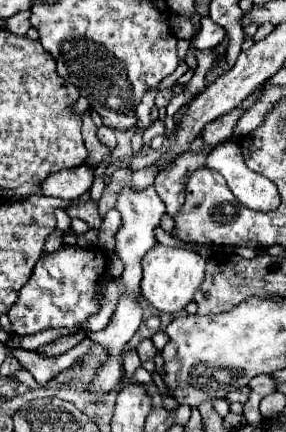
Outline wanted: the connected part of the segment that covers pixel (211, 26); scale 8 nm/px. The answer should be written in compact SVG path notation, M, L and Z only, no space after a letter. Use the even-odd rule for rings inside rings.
M202 17L202 29L200 33L194 37L194 47L204 51L204 49L214 49L226 35L226 31L222 27L218 27L210 17Z

